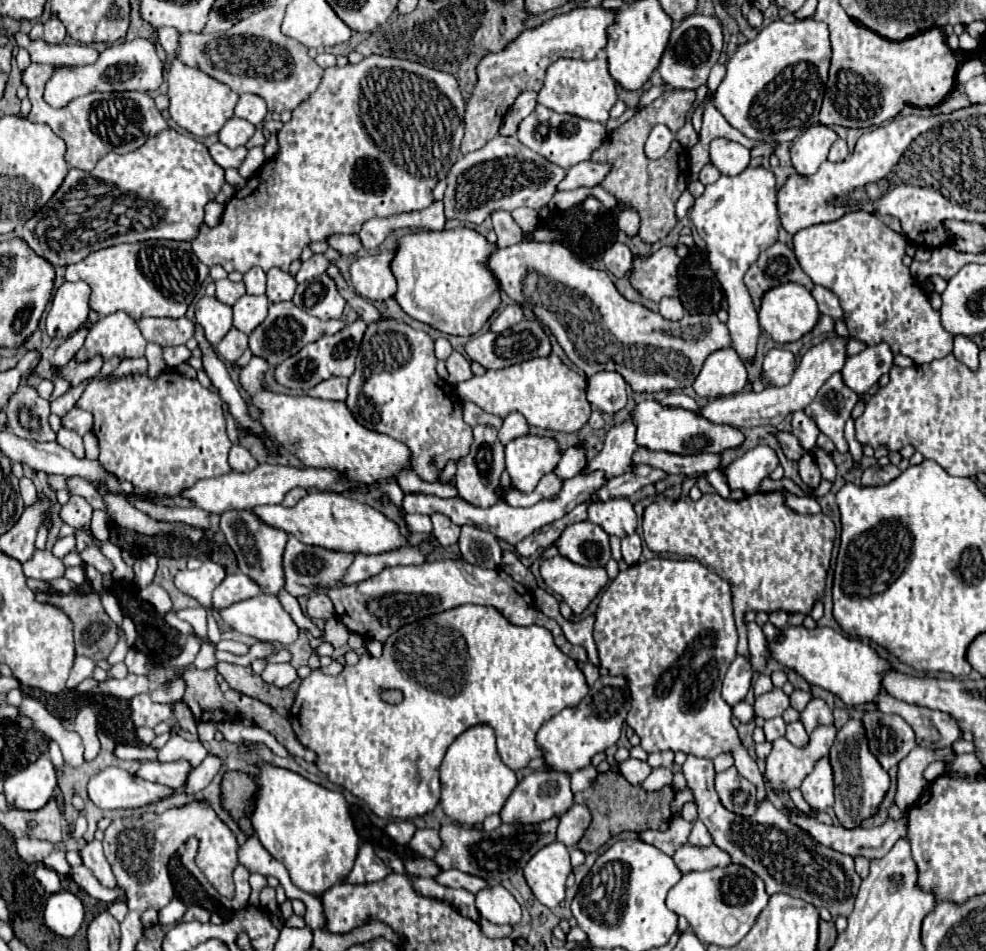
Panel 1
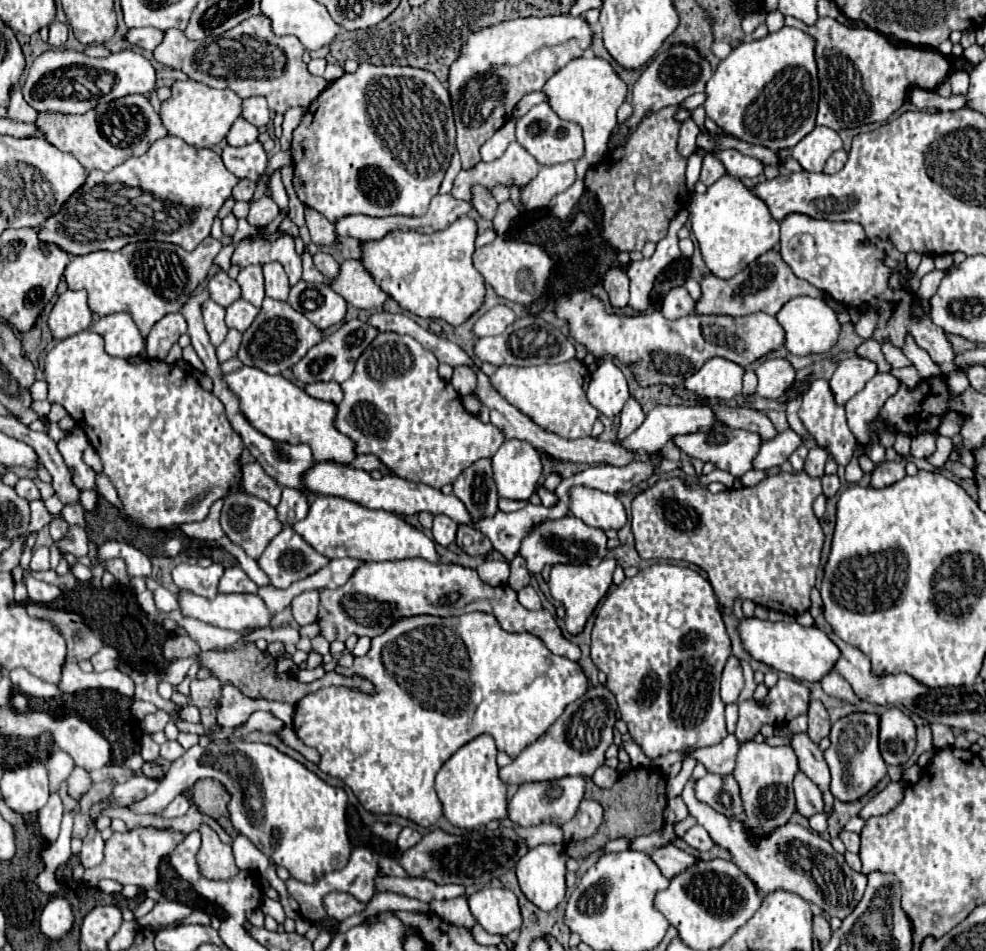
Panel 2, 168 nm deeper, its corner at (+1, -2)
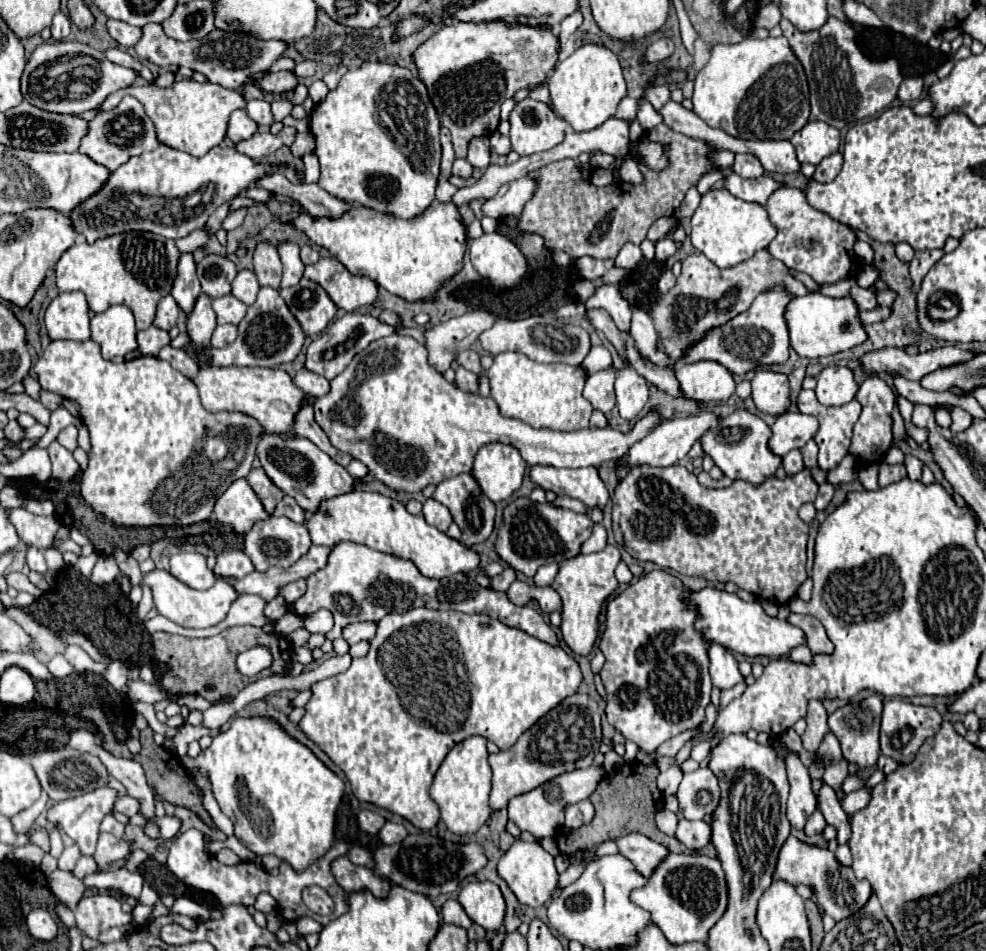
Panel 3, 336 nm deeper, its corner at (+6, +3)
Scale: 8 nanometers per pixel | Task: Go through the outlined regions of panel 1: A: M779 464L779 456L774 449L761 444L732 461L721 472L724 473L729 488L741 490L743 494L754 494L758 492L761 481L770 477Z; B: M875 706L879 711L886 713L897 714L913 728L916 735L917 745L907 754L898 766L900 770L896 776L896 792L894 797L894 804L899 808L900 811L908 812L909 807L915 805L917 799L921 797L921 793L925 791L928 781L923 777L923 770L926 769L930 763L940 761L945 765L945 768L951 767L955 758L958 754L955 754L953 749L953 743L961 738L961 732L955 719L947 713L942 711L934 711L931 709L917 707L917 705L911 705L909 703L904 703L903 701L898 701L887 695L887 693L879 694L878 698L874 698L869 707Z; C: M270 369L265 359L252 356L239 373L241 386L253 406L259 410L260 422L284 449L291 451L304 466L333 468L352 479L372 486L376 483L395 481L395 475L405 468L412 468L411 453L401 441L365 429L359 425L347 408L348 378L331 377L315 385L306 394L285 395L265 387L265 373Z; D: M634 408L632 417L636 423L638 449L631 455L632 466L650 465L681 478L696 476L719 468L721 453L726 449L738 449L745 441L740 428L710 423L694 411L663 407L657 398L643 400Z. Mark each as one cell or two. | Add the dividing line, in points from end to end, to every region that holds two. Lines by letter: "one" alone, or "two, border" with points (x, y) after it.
A: one
B: two, border (917, 745), (920, 744), (931, 748), (951, 746)
C: two, border (305, 394), (318, 398), (344, 401)
D: two, border (638, 446), (677, 454), (720, 454)

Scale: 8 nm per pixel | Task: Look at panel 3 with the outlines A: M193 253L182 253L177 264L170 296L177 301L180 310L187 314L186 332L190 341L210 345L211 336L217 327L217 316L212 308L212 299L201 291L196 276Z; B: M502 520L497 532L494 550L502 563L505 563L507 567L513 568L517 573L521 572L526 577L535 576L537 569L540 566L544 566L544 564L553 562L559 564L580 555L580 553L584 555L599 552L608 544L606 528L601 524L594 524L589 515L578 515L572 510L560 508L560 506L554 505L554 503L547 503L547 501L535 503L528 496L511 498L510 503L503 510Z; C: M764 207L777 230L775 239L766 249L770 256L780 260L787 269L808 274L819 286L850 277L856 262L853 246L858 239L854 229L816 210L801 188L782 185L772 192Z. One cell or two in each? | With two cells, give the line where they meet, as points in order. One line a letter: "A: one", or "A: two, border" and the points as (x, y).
A: two, border (202, 293), (196, 298), (188, 314)
B: two, border (594, 524), (588, 538), (580, 546), (580, 552)
C: one

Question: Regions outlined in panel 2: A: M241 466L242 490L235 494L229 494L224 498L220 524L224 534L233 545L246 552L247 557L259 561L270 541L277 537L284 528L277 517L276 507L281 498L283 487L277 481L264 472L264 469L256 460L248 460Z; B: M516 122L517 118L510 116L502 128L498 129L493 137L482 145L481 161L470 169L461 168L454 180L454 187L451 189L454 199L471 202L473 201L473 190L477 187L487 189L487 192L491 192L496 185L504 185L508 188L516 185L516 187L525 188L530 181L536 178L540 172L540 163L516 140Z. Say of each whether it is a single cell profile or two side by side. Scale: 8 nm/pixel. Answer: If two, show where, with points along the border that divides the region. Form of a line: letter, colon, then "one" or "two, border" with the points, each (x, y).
A: two, border (242, 490), (265, 500), (274, 508)
B: two, border (515, 140), (496, 158), (488, 161), (481, 160)

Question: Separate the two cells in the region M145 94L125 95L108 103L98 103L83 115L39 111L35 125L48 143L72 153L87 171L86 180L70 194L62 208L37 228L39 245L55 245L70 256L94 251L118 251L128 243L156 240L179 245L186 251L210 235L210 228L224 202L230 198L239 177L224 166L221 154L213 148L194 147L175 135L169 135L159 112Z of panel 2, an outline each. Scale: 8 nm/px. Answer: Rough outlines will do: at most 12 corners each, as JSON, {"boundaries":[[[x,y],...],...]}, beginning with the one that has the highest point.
{"boundaries":[[[148,95],[39,111],[48,143],[111,171],[169,135]],[[175,135],[87,172],[37,228],[70,256],[186,251],[239,177]]]}

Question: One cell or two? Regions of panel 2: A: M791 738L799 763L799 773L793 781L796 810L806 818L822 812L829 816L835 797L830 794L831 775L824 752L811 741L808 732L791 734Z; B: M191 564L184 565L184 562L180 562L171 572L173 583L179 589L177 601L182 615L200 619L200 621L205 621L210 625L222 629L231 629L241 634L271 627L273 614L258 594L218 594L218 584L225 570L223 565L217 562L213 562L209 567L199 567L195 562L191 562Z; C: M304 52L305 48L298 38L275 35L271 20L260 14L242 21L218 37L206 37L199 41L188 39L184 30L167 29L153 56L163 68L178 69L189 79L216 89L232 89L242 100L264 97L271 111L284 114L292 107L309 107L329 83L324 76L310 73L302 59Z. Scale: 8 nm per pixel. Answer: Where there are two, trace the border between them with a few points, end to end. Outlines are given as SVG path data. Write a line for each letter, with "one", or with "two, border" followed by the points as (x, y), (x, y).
A: two, border (799, 771), (801, 770), (821, 790), (824, 798), (824, 811)
B: two, border (179, 590), (187, 590), (205, 598), (212, 598), (217, 594)
C: one

